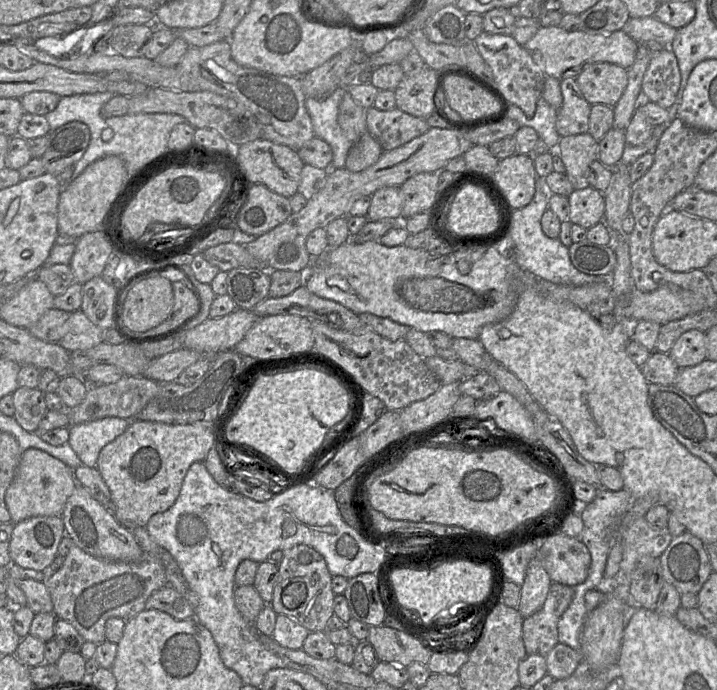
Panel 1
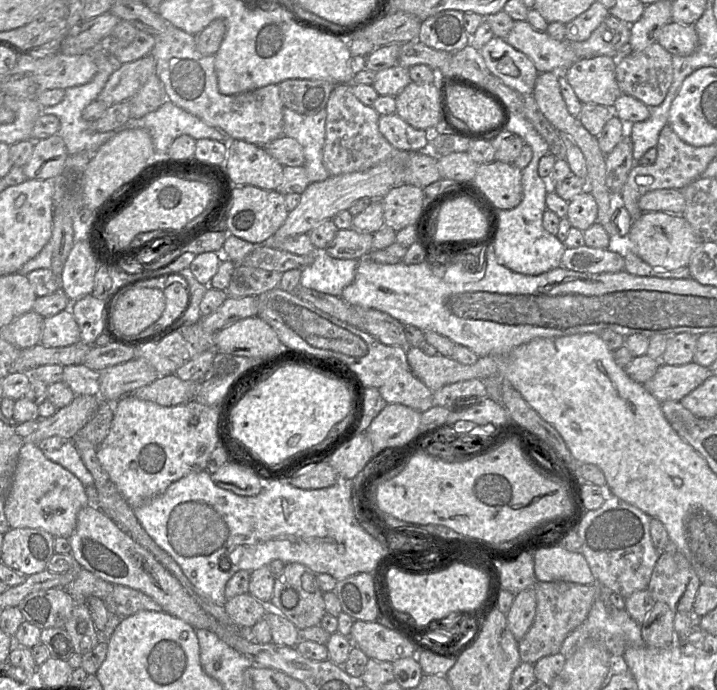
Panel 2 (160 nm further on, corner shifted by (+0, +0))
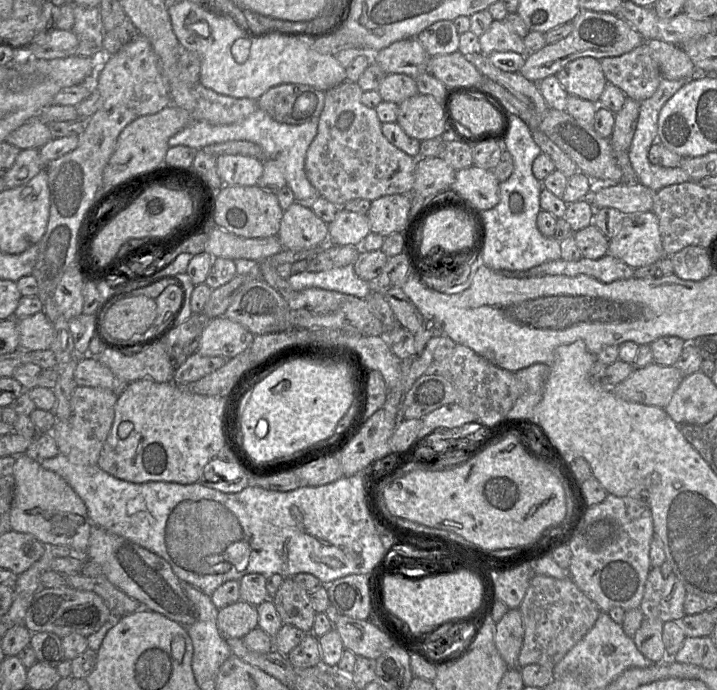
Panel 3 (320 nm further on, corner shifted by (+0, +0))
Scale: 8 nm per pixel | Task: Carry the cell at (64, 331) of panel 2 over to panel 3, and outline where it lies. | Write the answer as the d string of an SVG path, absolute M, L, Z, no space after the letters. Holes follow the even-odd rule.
M42 311L18 319L17 325L20 349L36 351L50 348L54 340L54 327Z

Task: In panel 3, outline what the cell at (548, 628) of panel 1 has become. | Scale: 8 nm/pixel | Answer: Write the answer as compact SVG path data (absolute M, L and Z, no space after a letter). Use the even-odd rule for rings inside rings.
M535 575L519 606L525 634L518 657L518 668L529 664L545 667L554 666L579 642L593 627L600 609L572 581L551 576Z

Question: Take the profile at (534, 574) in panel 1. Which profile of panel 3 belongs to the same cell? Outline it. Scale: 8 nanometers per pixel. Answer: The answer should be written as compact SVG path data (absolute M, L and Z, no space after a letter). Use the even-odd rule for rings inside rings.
M518 608L509 609L495 624L494 642L509 668L518 667L518 657L524 640L524 624Z

